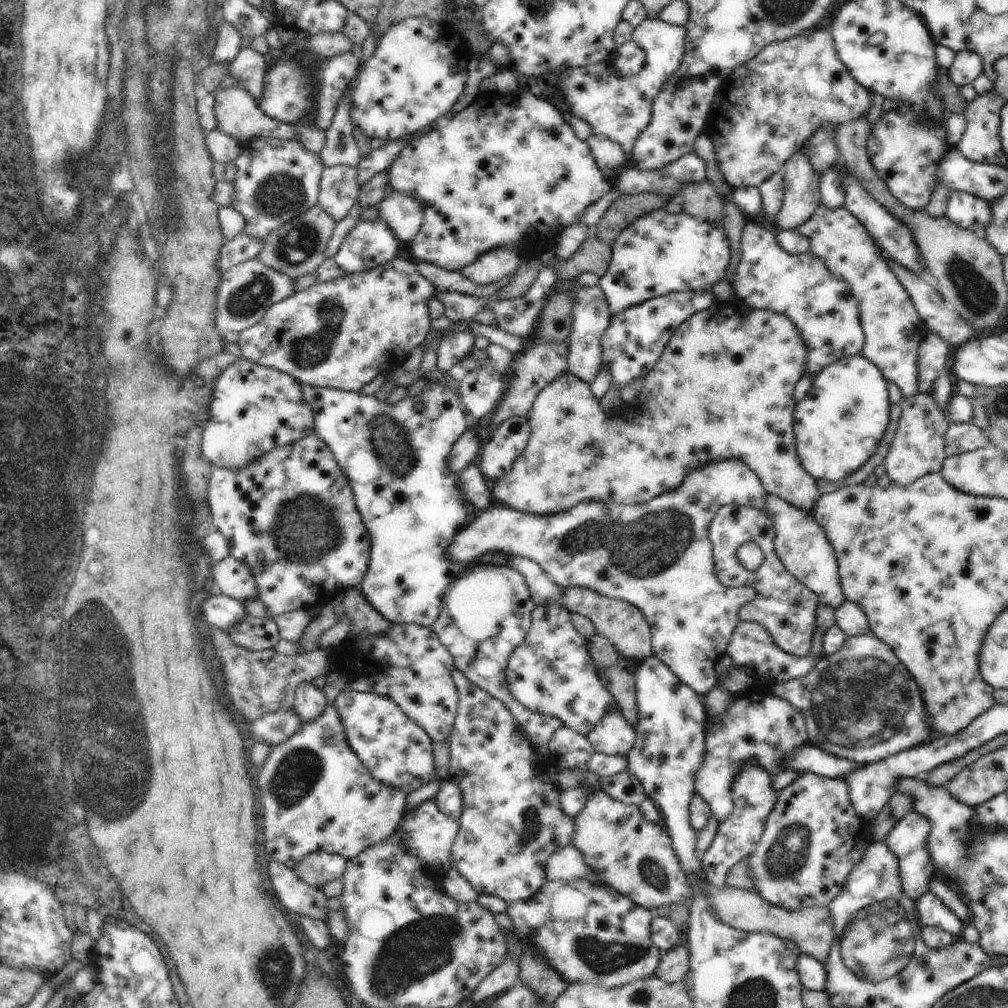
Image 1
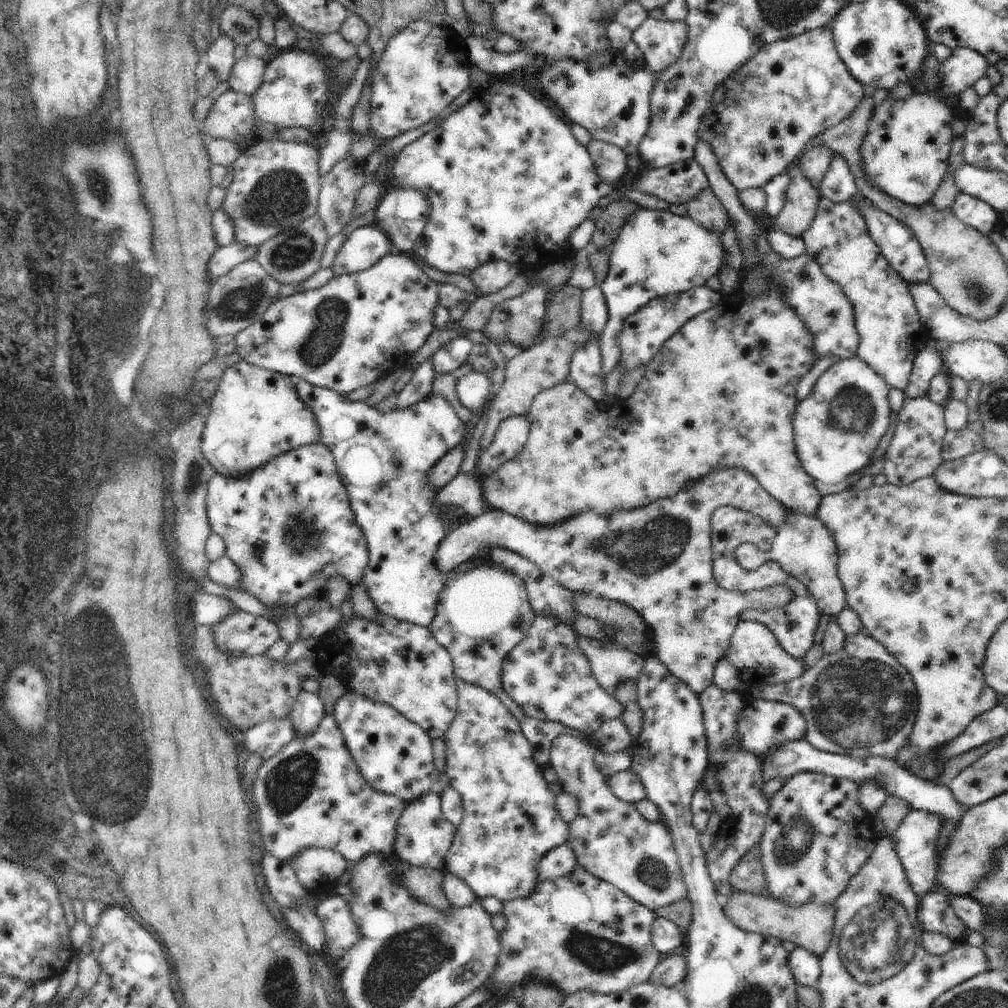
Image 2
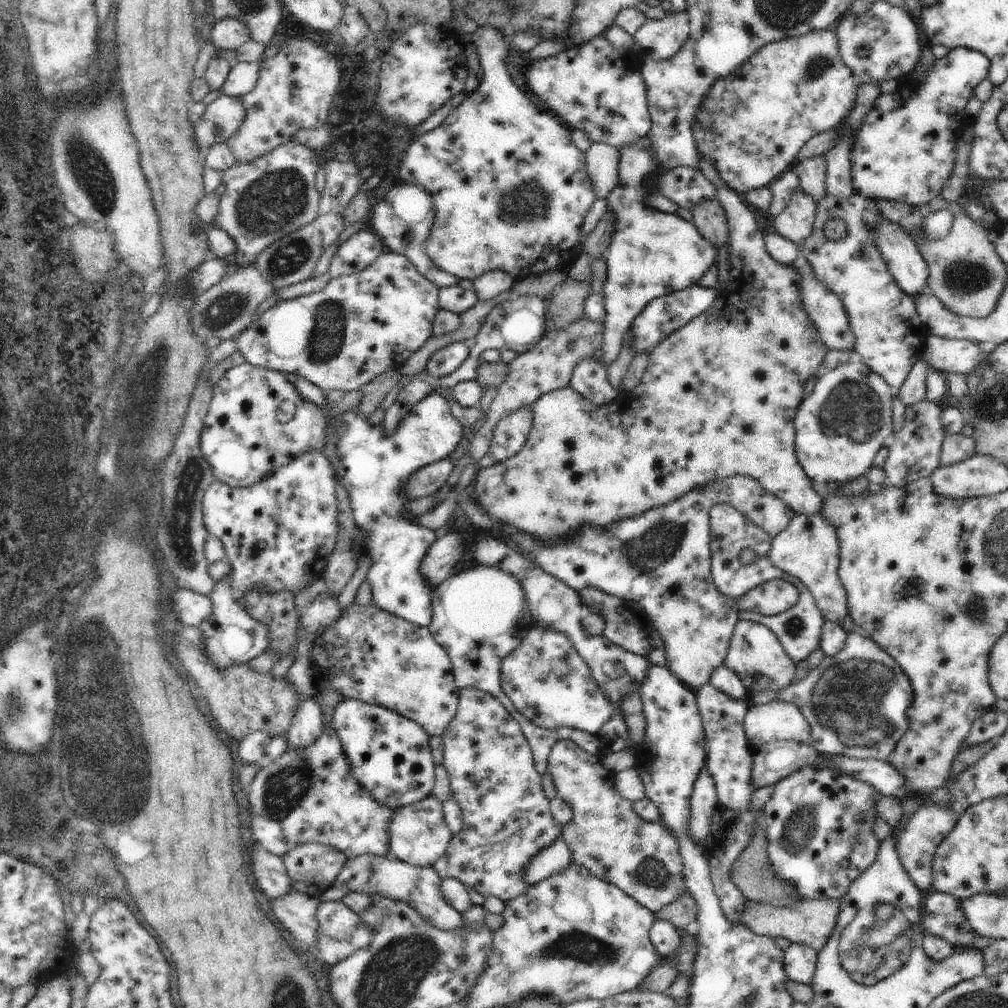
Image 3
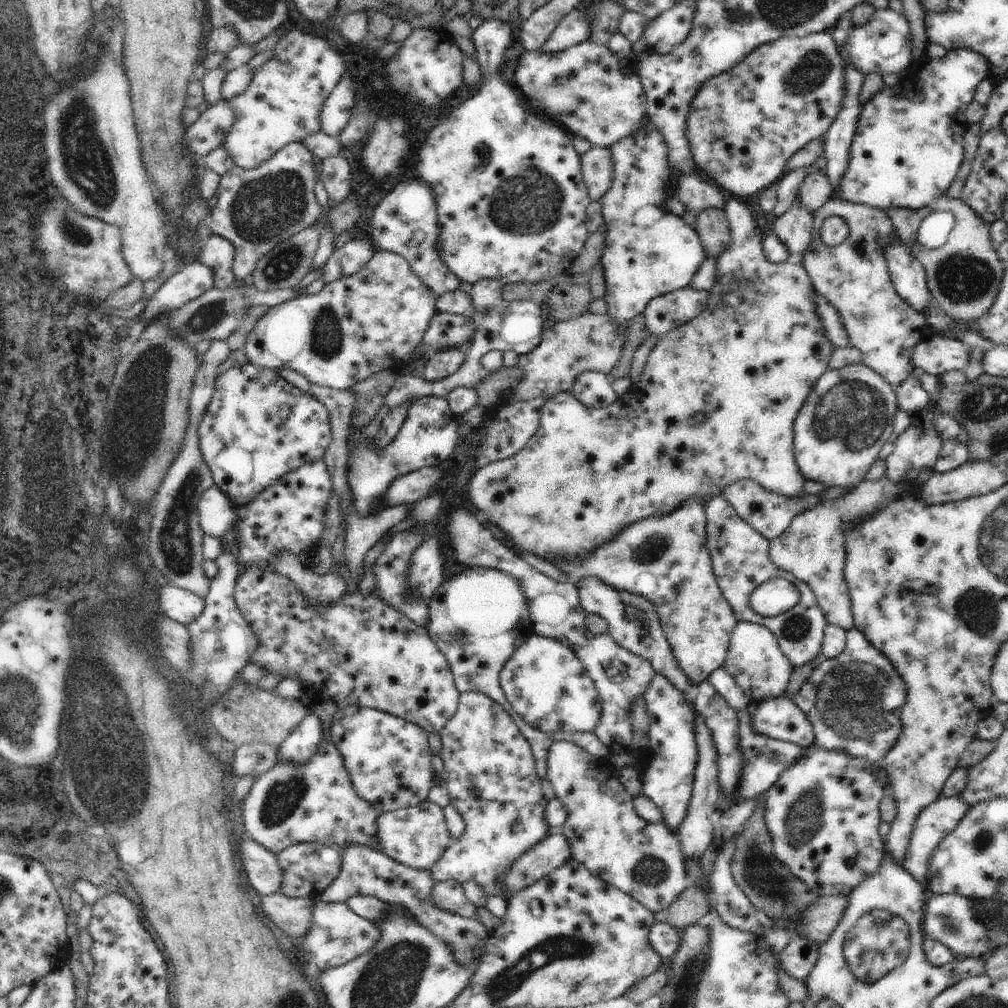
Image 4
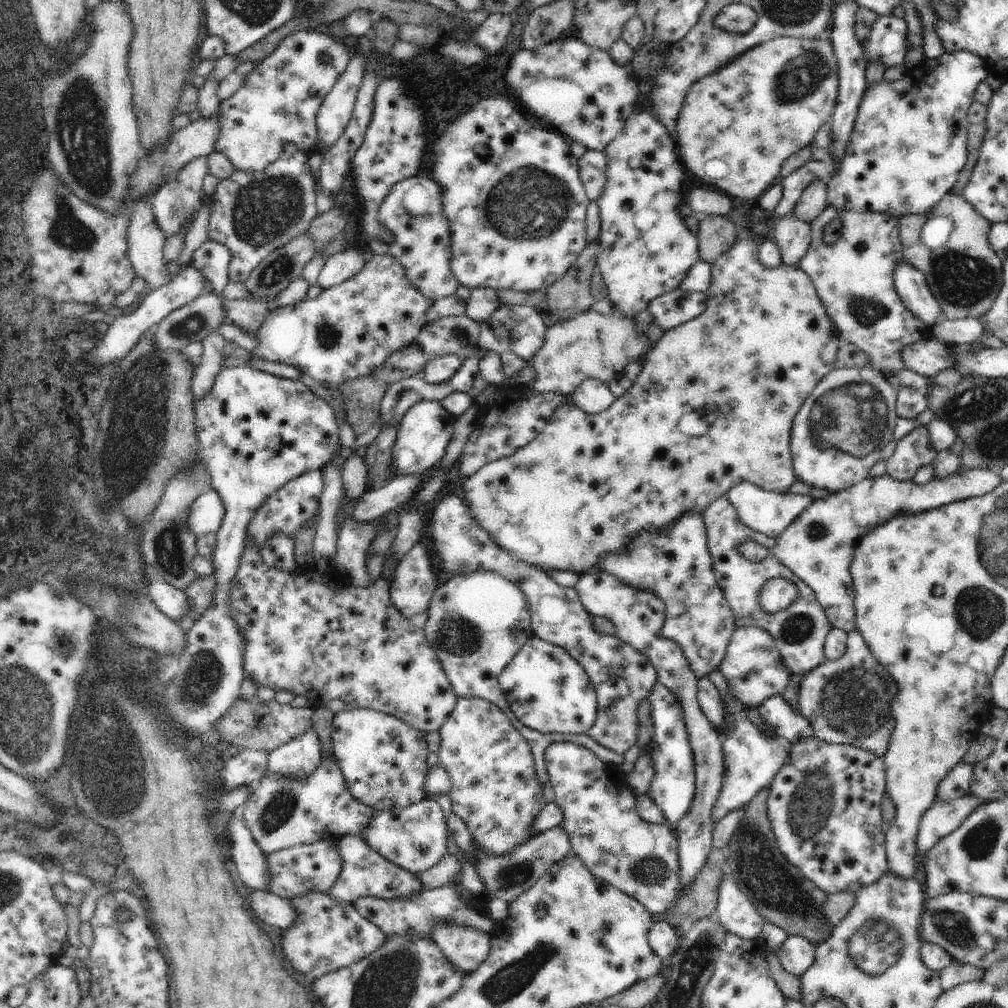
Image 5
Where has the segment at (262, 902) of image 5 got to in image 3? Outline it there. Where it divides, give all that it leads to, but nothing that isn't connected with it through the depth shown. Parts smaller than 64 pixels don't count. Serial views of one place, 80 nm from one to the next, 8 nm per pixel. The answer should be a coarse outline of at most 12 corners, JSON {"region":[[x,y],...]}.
{"region":[[294,892],[270,908],[286,932],[313,949],[317,896]]}

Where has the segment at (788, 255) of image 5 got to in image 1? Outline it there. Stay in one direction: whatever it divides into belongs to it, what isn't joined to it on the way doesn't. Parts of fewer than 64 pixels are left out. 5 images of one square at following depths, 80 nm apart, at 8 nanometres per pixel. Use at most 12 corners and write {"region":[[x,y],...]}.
{"region":[[802,152],[782,168],[775,216],[796,231],[821,204],[819,175]]}

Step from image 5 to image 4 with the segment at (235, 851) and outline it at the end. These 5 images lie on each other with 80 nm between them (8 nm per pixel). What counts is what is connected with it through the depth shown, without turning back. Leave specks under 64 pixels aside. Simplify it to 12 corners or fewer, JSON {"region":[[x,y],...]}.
{"region":[[246,833],[240,858],[260,896],[281,885],[277,855]]}

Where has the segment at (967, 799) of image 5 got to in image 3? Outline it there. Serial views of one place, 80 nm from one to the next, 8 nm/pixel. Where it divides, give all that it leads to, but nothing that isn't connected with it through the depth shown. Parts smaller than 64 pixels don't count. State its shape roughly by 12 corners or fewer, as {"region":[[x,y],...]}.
{"region":[[922,806],[896,839],[915,886],[931,891],[936,847],[958,812]]}

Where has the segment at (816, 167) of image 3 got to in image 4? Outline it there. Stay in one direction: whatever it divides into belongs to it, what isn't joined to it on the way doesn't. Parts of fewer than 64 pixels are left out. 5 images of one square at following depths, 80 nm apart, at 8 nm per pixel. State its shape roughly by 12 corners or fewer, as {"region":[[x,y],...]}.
{"region":[[810,166],[797,201],[814,214],[833,196],[824,171]]}

